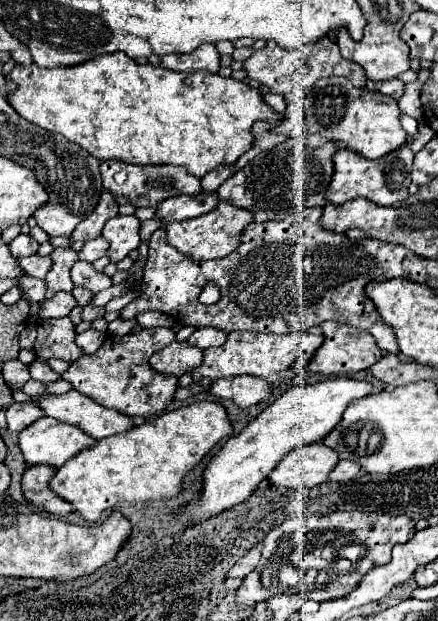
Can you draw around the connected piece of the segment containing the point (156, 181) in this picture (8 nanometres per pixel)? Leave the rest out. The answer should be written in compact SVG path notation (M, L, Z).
M101 163L101 177L103 187L115 197L119 205L131 203L135 207L157 207L161 201L175 197L175 195L197 195L201 191L199 179L193 179L183 167L141 167L141 165L127 165L127 163Z

